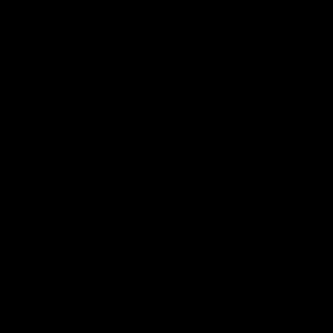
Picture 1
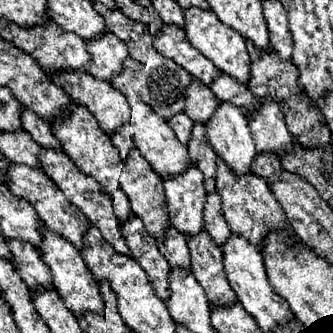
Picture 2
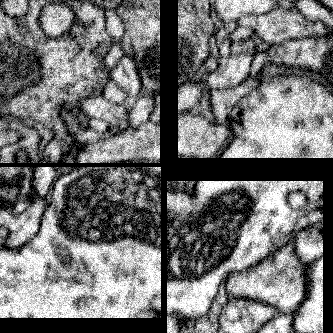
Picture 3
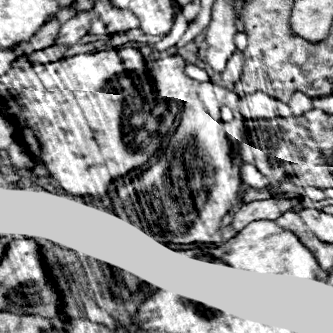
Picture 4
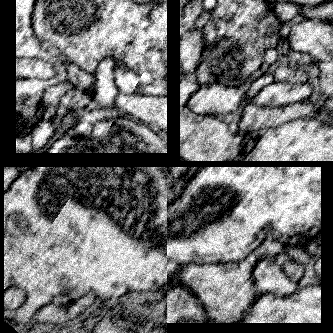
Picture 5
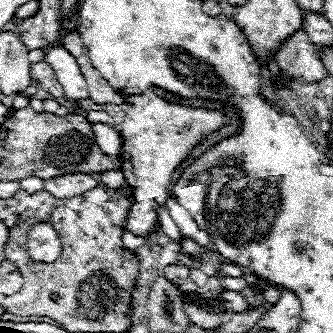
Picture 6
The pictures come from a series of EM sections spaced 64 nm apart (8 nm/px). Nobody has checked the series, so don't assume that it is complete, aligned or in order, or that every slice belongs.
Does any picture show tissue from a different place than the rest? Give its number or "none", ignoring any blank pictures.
2

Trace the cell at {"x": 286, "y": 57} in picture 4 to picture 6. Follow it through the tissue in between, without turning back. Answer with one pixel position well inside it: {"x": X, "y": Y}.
{"x": 95, "y": 275}

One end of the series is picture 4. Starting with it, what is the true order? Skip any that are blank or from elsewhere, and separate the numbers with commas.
4, 6, 5, 3

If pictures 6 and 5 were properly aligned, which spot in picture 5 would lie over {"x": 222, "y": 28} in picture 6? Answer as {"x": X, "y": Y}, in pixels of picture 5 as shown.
{"x": 245, "y": 248}

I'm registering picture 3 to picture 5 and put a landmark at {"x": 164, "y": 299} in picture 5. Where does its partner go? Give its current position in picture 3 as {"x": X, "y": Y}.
{"x": 220, "y": 312}

